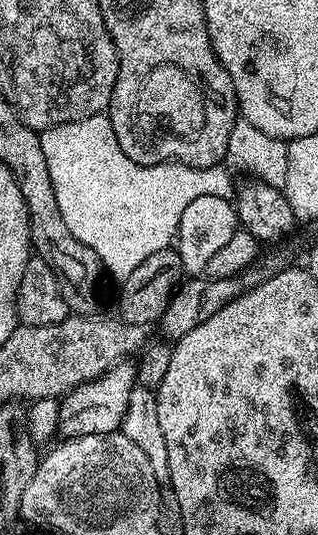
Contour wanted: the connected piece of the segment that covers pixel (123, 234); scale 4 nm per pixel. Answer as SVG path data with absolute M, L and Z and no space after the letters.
M107 113L46 128L39 136L66 228L100 257L101 267L116 284L124 282L146 256L173 245L182 212L198 196L231 199L234 194L234 181L223 165L200 170L183 162L143 166L130 160L114 136Z

